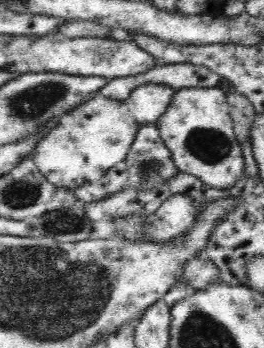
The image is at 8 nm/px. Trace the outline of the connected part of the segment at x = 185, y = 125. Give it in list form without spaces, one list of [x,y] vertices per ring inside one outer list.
[[[217,86],[176,89],[169,107],[157,121],[159,134],[171,152],[175,166],[217,190],[234,186],[236,181],[245,177],[245,158],[236,139],[225,93]]]

